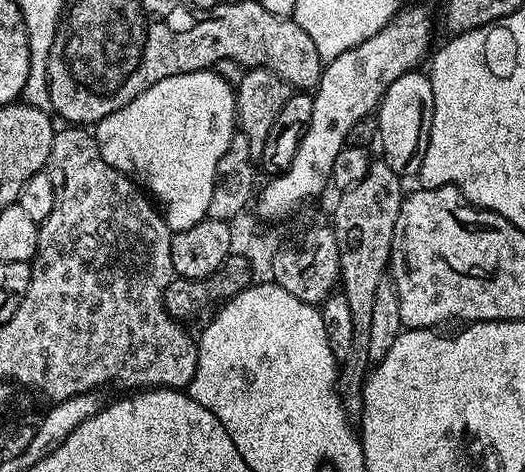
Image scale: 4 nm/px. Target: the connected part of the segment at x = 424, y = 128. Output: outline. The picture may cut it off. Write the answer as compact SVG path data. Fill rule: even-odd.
M412 71L401 75L385 91L377 110L379 132L377 145L383 148L381 160L401 179L414 178L425 159L425 147L431 142L433 127L433 87L426 72Z

